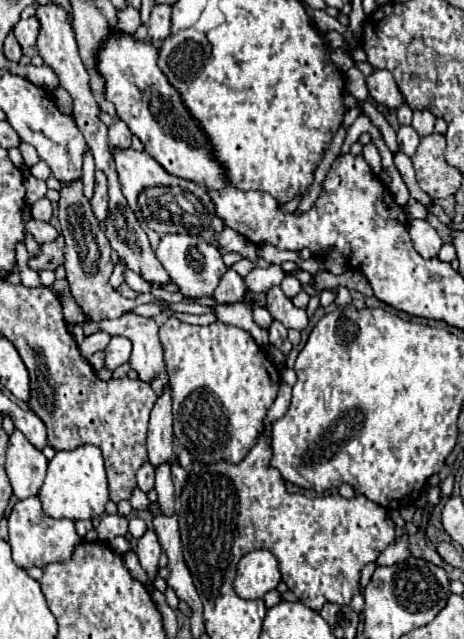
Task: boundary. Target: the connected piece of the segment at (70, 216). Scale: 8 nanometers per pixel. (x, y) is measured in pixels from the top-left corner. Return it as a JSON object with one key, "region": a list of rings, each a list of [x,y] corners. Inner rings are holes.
{"region":[[[75,179],[73,183],[61,183],[59,191],[59,223],[61,223],[61,235],[65,239],[65,269],[67,269],[67,279],[71,283],[71,293],[77,305],[83,309],[85,317],[91,321],[101,321],[101,319],[113,319],[115,315],[121,313],[121,309],[133,309],[139,303],[131,299],[123,299],[115,289],[105,289],[109,281],[105,279],[105,265],[113,265],[111,261],[111,245],[95,219],[91,205],[87,197],[83,195],[83,181]],[[105,297],[109,301],[105,303]],[[109,311],[115,315],[109,315]]]}

